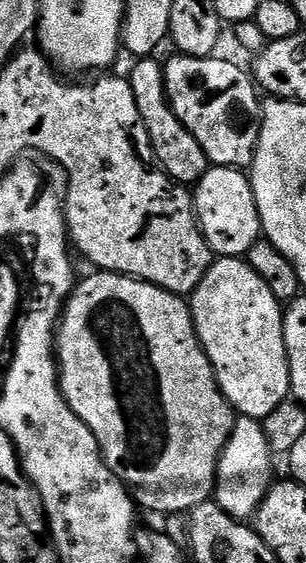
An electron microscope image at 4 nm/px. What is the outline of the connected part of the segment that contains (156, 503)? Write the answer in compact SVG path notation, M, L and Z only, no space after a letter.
M97 270L94 276L89 276L85 281L74 287L67 303L64 305L65 316L60 317L59 327L55 333L55 359L59 365L59 379L61 392L71 410L95 434L101 447L103 458L107 466L124 482L129 489L134 501L142 509L150 508L153 512L182 512L188 514L195 506L206 503L214 495L217 482L217 464L221 461L221 451L233 429L235 413L221 393L217 379L213 373L211 362L201 348L197 331L193 325L193 314L190 305L182 297L160 288L146 280L134 280L132 276L122 276L119 272L106 272Z

